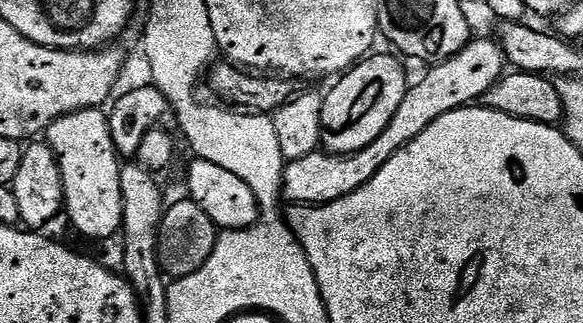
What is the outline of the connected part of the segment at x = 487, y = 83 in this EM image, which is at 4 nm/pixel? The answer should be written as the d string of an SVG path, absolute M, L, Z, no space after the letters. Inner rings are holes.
M472 38L467 46L463 47L453 57L444 63L428 66L427 71L419 80L412 82L405 93L405 101L401 101L401 109L393 113L393 121L385 125L381 137L373 141L365 149L348 155L332 155L326 150L318 149L300 159L290 160L283 169L283 197L291 205L322 205L332 203L365 185L370 181L377 169L393 157L413 137L425 133L437 117L459 107L465 107L482 100L483 94L499 80L505 73L503 50L499 48L494 38Z

